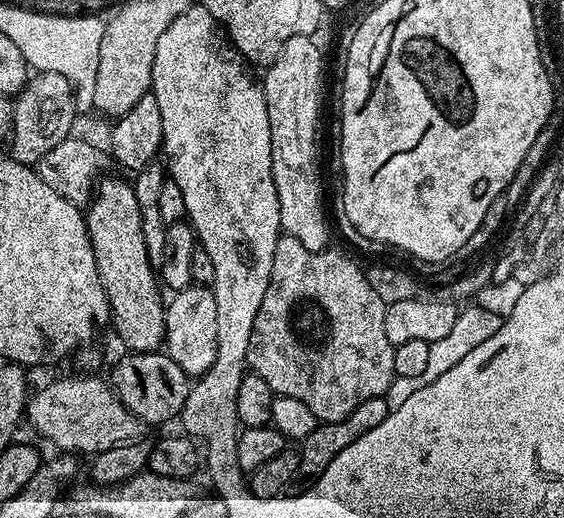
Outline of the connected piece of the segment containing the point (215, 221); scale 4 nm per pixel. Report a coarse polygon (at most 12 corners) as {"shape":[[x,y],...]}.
{"shape":[[208,19],[216,357],[182,419],[241,487],[239,387],[282,235],[264,89]]}

